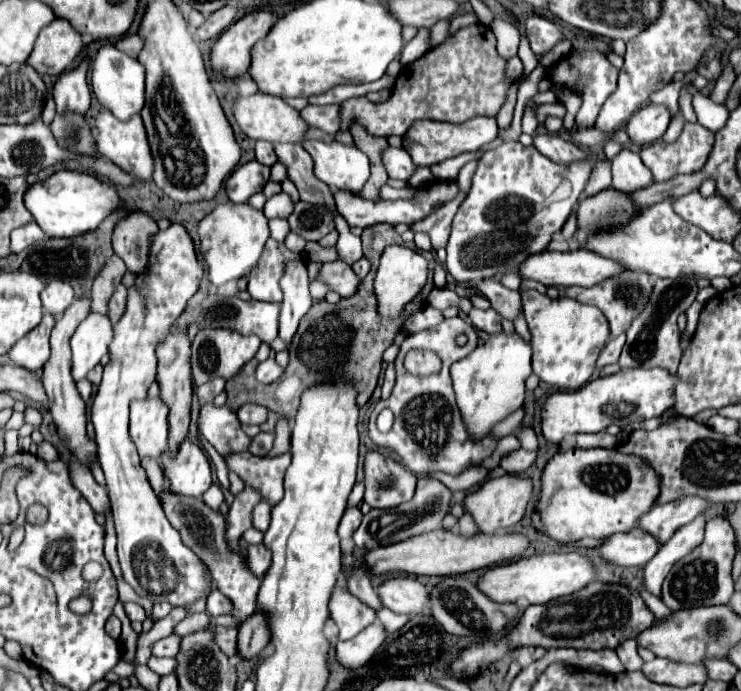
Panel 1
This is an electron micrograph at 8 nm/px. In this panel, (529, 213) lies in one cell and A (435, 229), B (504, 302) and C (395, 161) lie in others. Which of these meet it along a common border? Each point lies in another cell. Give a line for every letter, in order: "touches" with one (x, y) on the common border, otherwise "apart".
A: touches (453, 219)
B: touches (487, 278)
C: apart

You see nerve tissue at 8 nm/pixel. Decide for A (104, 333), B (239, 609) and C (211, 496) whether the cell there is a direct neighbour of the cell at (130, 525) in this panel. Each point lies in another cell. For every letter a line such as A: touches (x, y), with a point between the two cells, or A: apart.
A: touches (111, 341)
B: touches (179, 533)
C: apart

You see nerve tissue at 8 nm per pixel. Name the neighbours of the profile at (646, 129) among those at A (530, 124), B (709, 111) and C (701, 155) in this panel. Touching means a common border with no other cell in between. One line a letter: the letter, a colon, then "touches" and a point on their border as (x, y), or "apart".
A: apart
B: apart
C: touches (648, 143)

